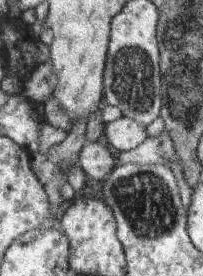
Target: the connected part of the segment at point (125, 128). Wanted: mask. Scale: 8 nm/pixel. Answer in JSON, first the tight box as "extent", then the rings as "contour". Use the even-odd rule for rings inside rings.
{"extent":[102,115,148,155],"contour":[[[126,115],[105,124],[102,136],[116,155],[138,148],[148,137],[147,126]]]}

